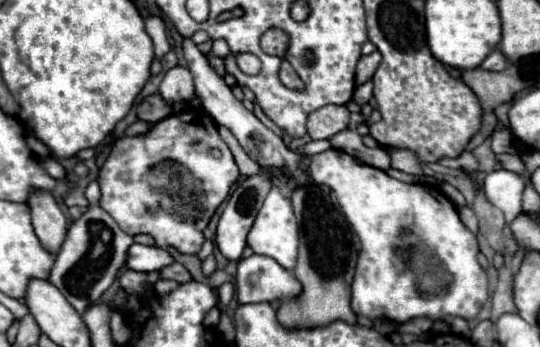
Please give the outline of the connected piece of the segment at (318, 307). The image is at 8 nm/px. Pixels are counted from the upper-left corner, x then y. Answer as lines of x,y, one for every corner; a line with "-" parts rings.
301,184
291,192
291,204
299,224
299,262
293,274
303,290
299,296
283,302
277,310
277,318
285,328
323,326
335,320
349,320
349,324
355,324
357,320
349,306
357,246
351,230
347,230
345,216
333,206
329,194
331,190
319,184

